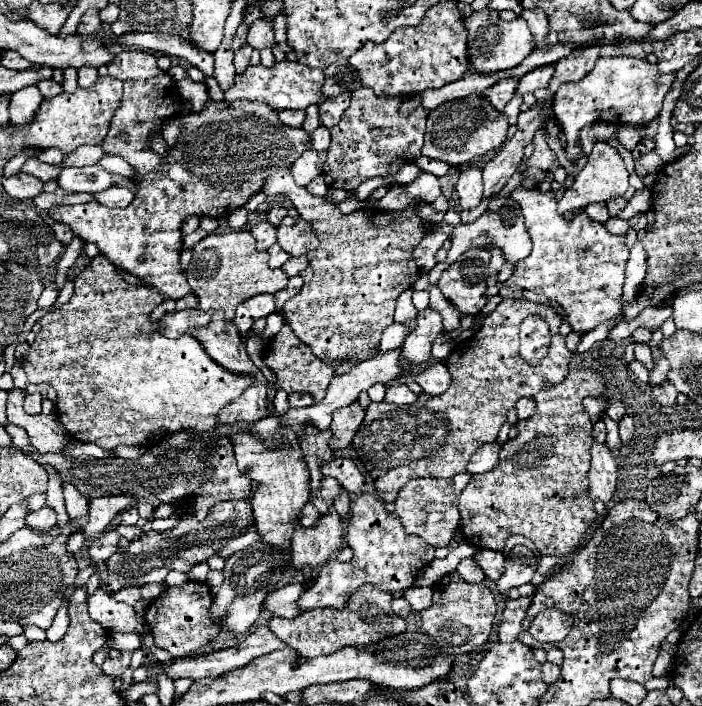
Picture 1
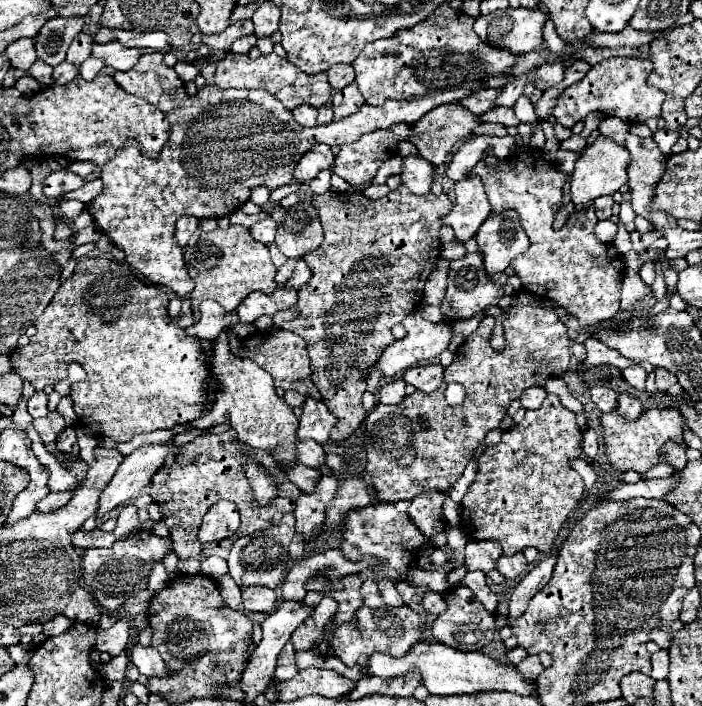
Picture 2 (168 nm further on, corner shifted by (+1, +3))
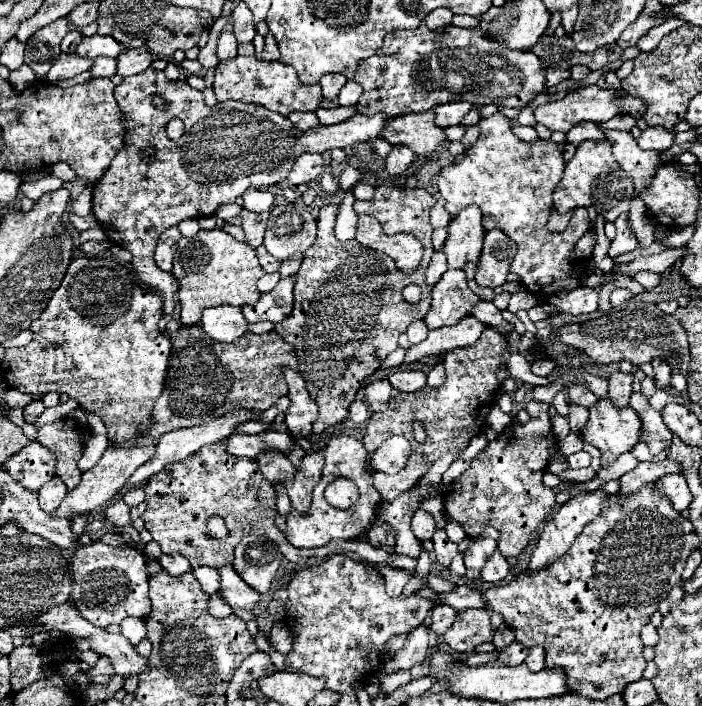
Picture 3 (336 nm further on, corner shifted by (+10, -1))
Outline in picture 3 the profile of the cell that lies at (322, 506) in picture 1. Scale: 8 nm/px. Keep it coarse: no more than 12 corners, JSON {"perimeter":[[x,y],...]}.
{"perimeter":[[264,452],[260,470],[272,484],[296,476],[292,462],[280,452]]}

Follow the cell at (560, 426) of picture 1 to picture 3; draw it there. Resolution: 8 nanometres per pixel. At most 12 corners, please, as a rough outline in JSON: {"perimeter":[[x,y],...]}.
{"perimeter":[[528,402],[444,492],[470,538],[504,558],[558,508],[542,482],[558,450],[548,404]]}

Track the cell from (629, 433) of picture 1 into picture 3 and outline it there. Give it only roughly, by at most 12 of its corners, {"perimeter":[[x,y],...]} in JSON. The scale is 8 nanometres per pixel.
{"perimeter":[[620,370],[608,378],[608,400],[626,408],[632,396],[632,374]]}

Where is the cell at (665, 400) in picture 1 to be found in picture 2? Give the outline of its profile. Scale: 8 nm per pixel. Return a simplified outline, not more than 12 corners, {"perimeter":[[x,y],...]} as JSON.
{"perimeter":[[657,368],[657,388],[665,392],[677,382],[675,374]]}

